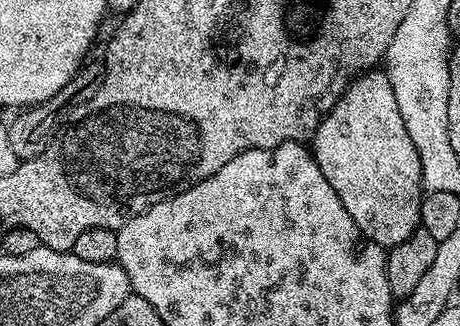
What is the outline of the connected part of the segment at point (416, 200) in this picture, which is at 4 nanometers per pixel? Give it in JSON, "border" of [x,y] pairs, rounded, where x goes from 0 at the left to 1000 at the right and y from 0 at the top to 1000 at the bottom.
{"border":[[[839,218],[793,221],[754,261],[746,298],[685,402],[680,475],[715,571],[733,583],[741,632],[759,644],[759,669],[776,681],[804,745],[848,767],[913,696],[911,647],[924,598],[915,485],[880,393]]]}

